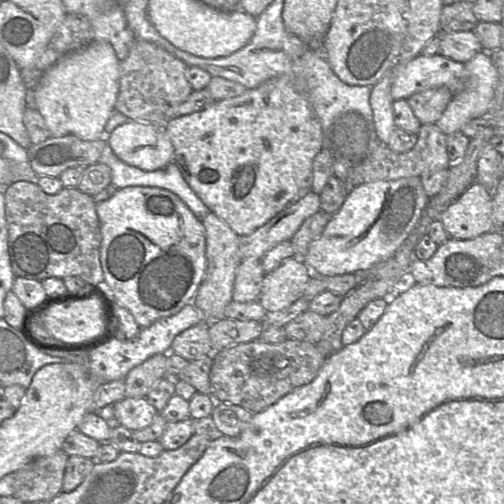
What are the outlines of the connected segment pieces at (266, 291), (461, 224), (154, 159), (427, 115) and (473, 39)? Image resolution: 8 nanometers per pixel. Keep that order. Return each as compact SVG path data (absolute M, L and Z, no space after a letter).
M288 258L265 275L258 301L267 312L281 311L304 295L311 277L302 259Z
M474 182L439 218L450 238L472 239L493 230L492 190Z
M128 120L105 137L120 160L141 170L154 171L174 160L165 124Z
M446 87L427 89L410 96L407 101L421 124L435 124L442 116L453 94Z
M473 31L440 32L440 53L449 59L465 64L482 45Z

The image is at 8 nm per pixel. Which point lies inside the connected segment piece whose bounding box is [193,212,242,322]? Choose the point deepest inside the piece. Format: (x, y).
(222, 243)

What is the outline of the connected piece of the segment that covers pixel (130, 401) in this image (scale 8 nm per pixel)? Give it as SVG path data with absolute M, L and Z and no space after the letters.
M146 397L124 398L114 403L114 423L131 431L148 427L157 413Z

